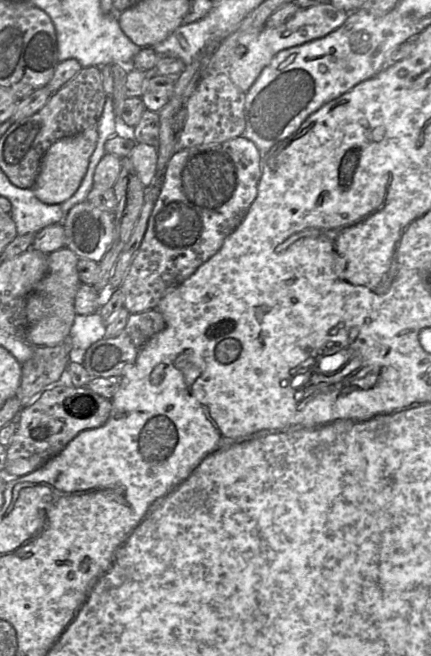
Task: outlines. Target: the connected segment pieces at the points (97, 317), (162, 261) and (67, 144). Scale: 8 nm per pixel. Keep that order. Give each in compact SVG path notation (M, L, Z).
M99 312L90 315L76 314L68 342L71 345L69 362L82 364L87 349L105 338L106 324Z
M240 135L230 140L208 145L178 149L164 171L159 196L148 220L148 226L142 243L133 259L129 272L120 288L125 295L124 307L130 314L145 312L157 307L160 300L189 278L203 263L215 255L223 245L224 240L241 224L248 210L257 197L258 184L261 178L261 157L254 142Z
M97 127L53 143L42 157L39 174L33 187L36 197L46 204L62 204L79 188L98 141Z

